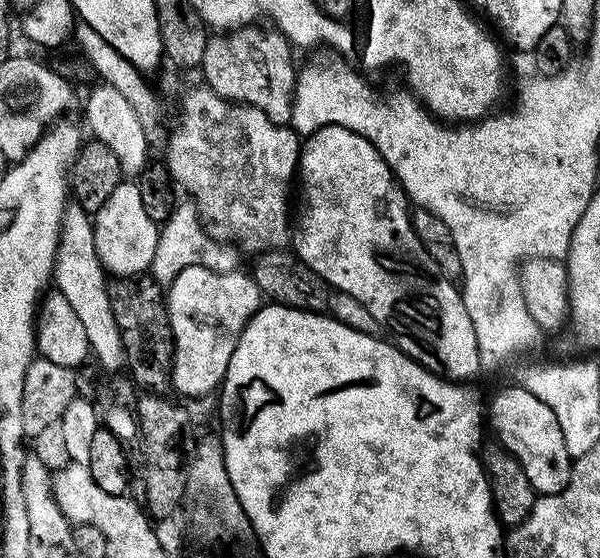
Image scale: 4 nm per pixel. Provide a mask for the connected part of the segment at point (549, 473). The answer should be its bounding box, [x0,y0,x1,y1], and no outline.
[490,386,572,495]

